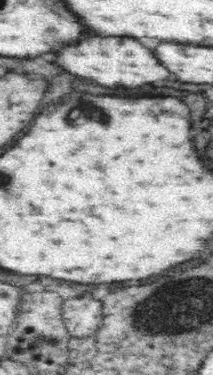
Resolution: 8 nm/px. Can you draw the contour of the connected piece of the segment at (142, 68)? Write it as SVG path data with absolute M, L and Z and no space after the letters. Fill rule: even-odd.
M89 37L83 41L71 41L69 45L61 49L61 55L57 59L59 69L71 71L71 75L81 79L93 79L95 83L103 87L137 87L149 81L157 81L159 77L165 79L169 73L161 71L153 55L133 39L101 39L101 37Z

